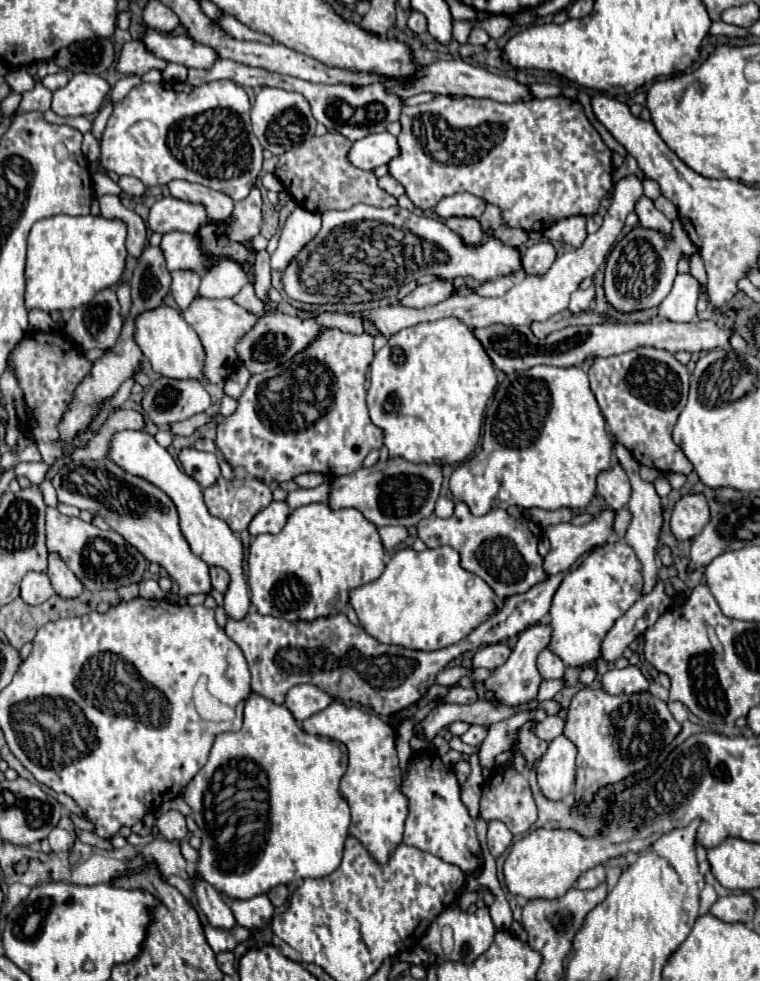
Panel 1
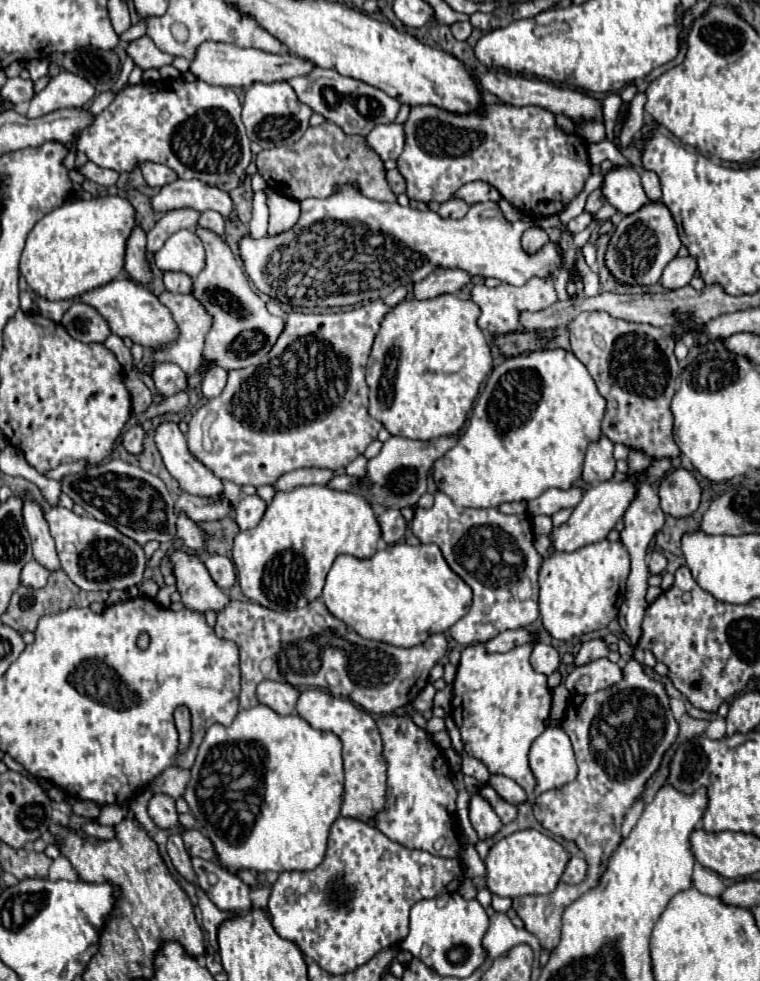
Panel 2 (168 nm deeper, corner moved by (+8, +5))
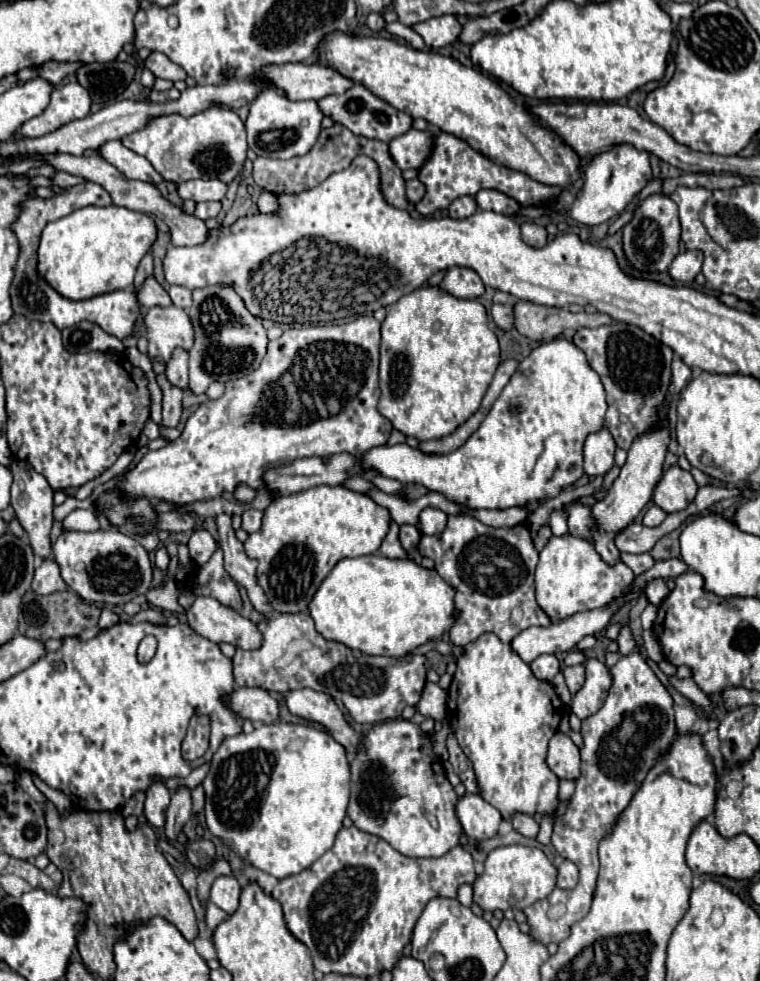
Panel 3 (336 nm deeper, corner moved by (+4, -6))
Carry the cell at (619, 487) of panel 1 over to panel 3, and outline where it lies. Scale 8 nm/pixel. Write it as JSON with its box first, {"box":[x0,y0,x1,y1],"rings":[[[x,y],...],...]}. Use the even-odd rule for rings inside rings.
{"box":[584,428,614,476],"rings":[[[608,428],[590,434],[584,442],[584,472],[588,476],[604,476],[614,466],[614,448]]]}

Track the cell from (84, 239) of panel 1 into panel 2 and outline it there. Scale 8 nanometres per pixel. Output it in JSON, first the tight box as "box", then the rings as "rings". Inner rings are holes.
{"box":[20,197,134,301],"rings":[[[122,197],[70,201],[44,215],[28,233],[20,273],[28,289],[48,301],[76,299],[114,281],[124,269],[124,247],[134,227],[134,207]]]}

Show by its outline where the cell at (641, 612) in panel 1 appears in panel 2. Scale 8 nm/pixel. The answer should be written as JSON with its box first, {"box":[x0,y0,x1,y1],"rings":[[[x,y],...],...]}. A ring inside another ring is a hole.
{"box":[574,637,608,665],"rings":[[[594,637],[594,639],[582,643],[582,647],[580,647],[574,663],[576,663],[576,665],[586,665],[586,663],[596,661],[596,659],[606,657],[606,655],[608,655],[608,645],[606,645],[606,641],[600,639],[600,637]]]}

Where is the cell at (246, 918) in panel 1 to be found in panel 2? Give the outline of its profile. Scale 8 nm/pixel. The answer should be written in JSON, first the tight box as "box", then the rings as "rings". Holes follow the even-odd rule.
{"box":[192,857,252,913],"rings":[[[192,857],[200,889],[220,911],[242,913],[252,907],[250,887],[234,873],[226,871],[214,861]]]}

